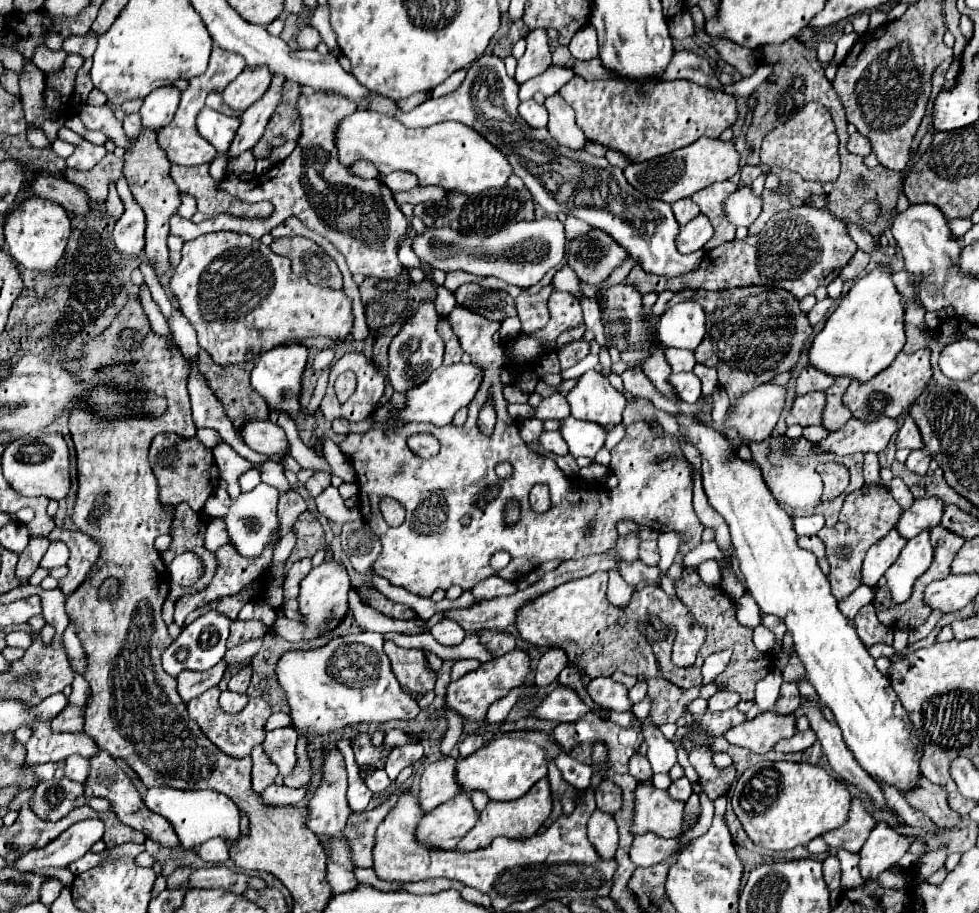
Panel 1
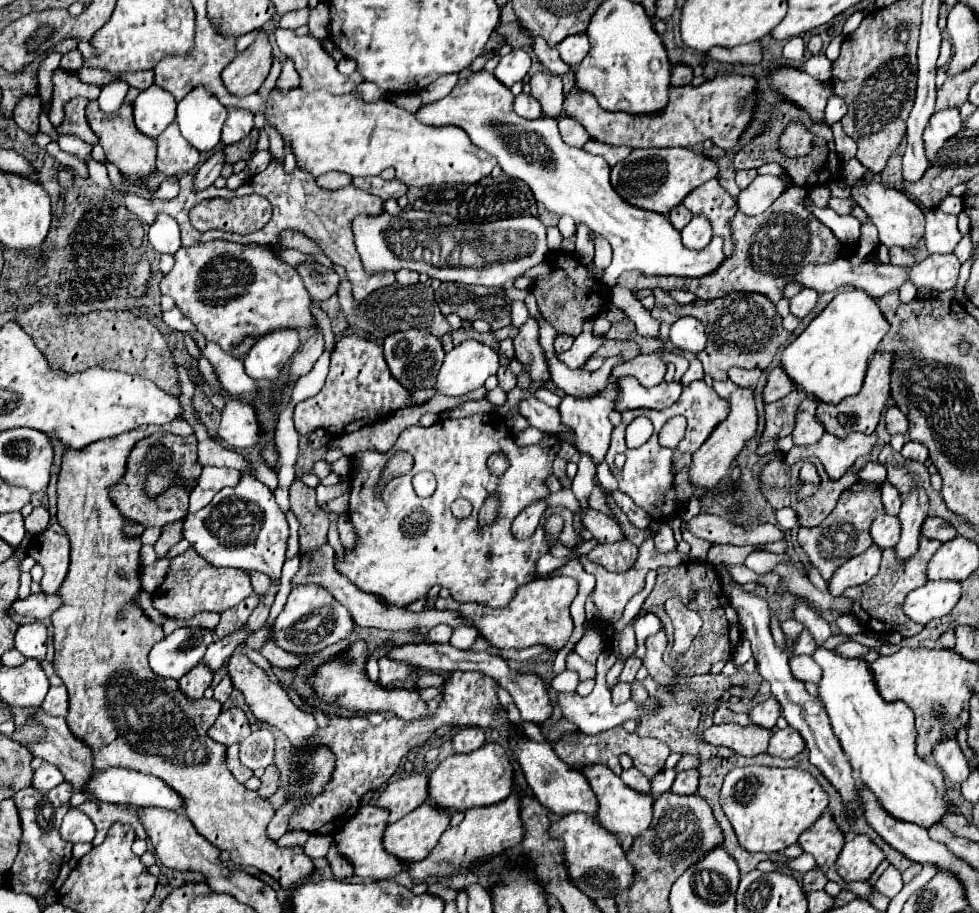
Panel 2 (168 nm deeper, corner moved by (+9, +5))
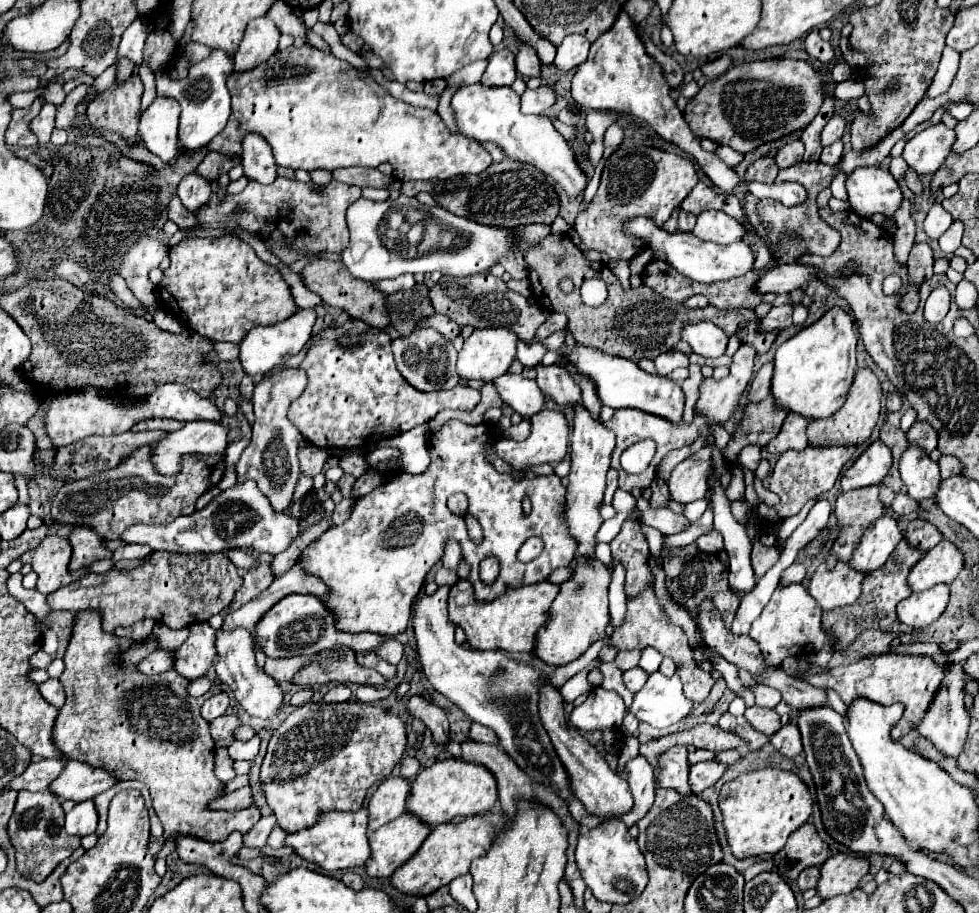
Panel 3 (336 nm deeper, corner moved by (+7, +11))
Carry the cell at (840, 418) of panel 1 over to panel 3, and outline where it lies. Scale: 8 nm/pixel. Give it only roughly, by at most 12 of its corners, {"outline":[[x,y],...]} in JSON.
{"outline":[[787,414],[769,454],[807,448],[807,420]]}

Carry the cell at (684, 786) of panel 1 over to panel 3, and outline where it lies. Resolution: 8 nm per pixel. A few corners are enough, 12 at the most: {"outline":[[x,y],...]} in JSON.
{"outline":[[699,762],[689,770],[695,794],[711,788],[725,772],[727,764]]}

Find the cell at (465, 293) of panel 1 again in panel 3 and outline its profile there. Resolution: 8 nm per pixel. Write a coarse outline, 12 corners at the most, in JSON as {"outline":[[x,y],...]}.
{"outline":[[491,274],[441,276],[435,312],[511,328],[527,346],[549,316]]}

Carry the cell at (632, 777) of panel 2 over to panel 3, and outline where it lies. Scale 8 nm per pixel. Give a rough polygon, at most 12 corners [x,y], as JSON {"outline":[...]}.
{"outline":[[643,756],[627,762],[635,804],[619,820],[631,828],[655,800],[651,766]]}

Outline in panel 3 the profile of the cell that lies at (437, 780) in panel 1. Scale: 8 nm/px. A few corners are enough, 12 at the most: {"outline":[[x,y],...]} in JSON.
{"outline":[[383,780],[367,804],[367,830],[399,818],[409,782]]}

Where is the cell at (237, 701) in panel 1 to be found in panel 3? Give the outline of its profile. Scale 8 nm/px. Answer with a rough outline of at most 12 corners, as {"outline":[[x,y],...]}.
{"outline":[[207,676],[189,680],[187,692],[193,698],[203,696],[209,688]]}

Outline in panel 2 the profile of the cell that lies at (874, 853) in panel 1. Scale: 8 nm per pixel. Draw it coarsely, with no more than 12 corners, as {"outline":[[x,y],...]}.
{"outline":[[865,834],[845,842],[837,872],[843,880],[869,880],[885,860]]}

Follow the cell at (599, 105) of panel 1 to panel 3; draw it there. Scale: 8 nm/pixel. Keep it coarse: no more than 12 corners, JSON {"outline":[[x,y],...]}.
{"outline":[[807,62],[731,68],[685,110],[699,138],[751,152],[811,124]]}

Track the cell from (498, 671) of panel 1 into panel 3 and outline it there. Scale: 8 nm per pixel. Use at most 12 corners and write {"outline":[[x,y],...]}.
{"outline":[[309,700],[259,780],[285,832],[363,808],[405,748],[397,714]]}

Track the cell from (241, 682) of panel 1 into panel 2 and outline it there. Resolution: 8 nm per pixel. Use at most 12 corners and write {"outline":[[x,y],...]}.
{"outline":[[225,676],[215,686],[215,700],[225,704],[233,692],[233,682]]}

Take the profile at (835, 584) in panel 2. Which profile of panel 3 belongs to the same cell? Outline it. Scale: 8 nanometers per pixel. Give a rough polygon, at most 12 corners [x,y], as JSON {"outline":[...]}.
{"outline":[[821,562],[809,594],[823,610],[853,604],[863,572]]}

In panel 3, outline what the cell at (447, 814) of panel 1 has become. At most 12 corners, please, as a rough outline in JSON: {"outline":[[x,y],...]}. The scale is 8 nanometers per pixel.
{"outline":[[415,816],[369,834],[371,878],[391,876],[427,838]]}

